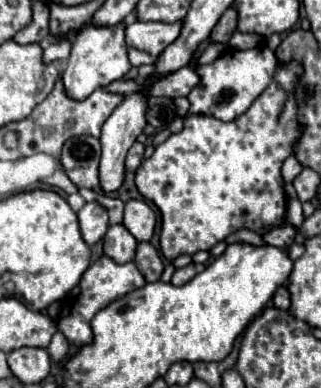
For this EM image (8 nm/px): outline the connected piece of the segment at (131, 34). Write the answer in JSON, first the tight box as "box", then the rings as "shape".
{"box":[125,21,183,55],"shape":[[[135,21],[127,25],[125,37],[129,47],[135,47],[149,55],[159,55],[163,49],[167,49],[167,45],[175,43],[181,29],[183,29],[183,21],[175,21],[175,23]]]}

